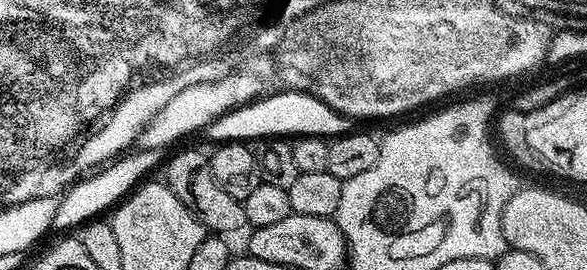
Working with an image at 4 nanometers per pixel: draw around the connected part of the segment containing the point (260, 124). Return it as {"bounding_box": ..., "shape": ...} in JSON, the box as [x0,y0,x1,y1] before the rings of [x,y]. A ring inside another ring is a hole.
{"bounding_box":[204,90,352,142],"shape":[[[282,90],[282,93],[280,93],[279,96],[274,96],[275,94],[270,94],[267,95],[265,98],[255,99],[251,103],[243,104],[241,108],[236,108],[232,112],[228,112],[219,116],[217,120],[214,120],[212,123],[206,125],[204,129],[204,135],[206,135],[208,139],[214,140],[213,142],[250,142],[253,141],[255,138],[297,138],[300,136],[320,136],[323,138],[333,138],[351,131],[352,128],[351,121],[347,119],[347,117],[343,116],[341,112],[335,112],[334,109],[330,107],[330,105],[318,99],[317,96],[313,94],[307,94],[305,91],[302,91],[303,93],[284,92],[284,91],[288,90]]]}

